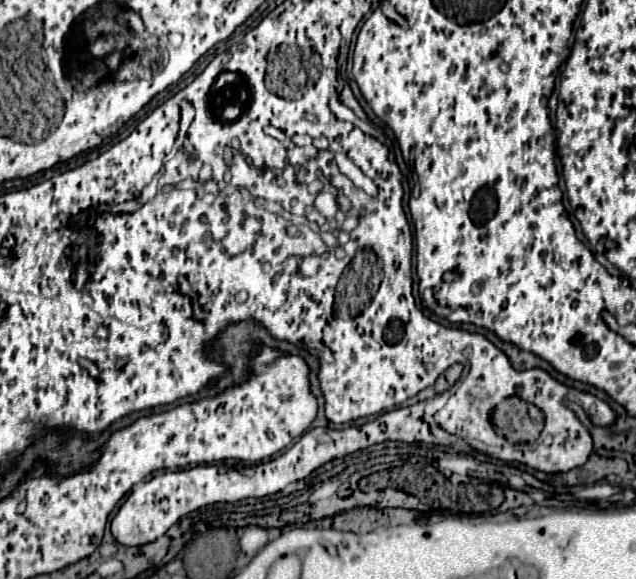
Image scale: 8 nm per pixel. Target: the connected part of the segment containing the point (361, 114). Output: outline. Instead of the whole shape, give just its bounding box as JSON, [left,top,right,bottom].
[339,84,367,118]

